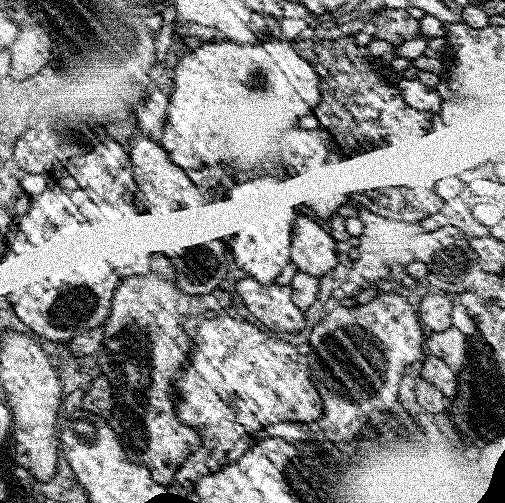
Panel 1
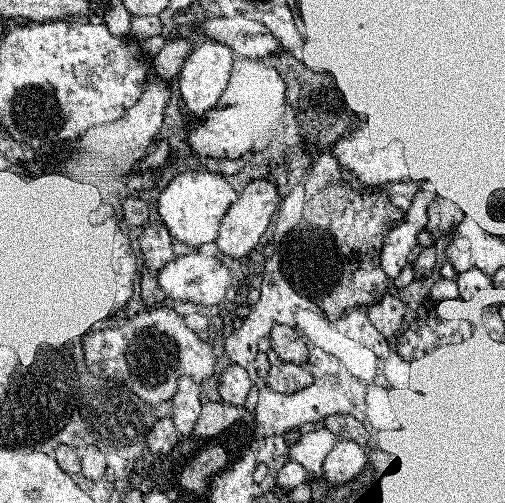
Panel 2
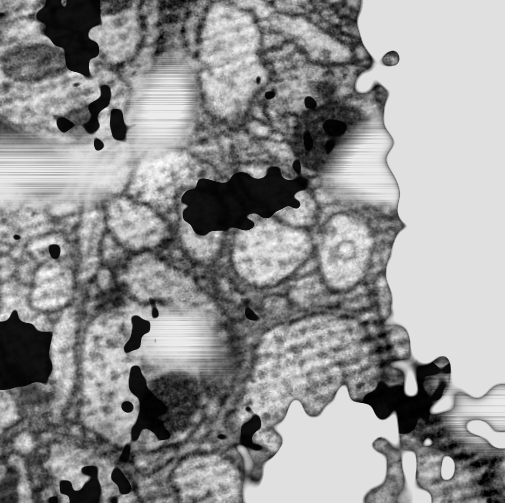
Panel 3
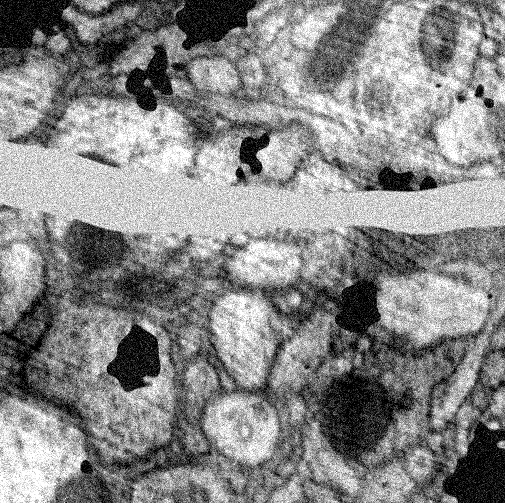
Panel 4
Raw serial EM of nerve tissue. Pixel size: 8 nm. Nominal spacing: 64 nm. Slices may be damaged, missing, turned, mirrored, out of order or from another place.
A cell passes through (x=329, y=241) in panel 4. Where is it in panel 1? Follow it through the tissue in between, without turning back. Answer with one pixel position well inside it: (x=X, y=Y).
(x=152, y=112)

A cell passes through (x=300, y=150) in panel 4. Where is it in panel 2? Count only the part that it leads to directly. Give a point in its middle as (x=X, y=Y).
(x=206, y=74)

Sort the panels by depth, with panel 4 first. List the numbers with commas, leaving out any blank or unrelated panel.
4, 3, 2, 1

